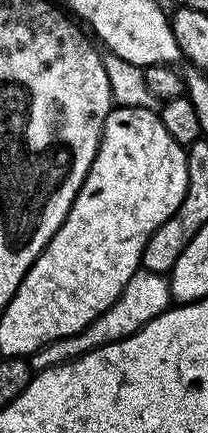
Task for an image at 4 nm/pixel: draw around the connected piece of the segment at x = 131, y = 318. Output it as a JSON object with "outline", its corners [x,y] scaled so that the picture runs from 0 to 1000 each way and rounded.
{"outline":[[[673,619],[635,637],[635,647],[615,647],[615,656],[596,656],[596,674],[577,674],[563,693],[442,748],[423,748],[399,762],[365,767],[346,776],[236,790],[207,808],[183,808],[168,818],[139,820],[144,852],[163,859],[226,855],[255,845],[337,836],[351,827],[380,827],[389,818],[418,818],[486,799],[596,785],[615,776],[635,776],[673,758],[692,758],[692,748],[712,748],[736,734],[769,730],[803,714],[803,644],[750,628],[712,628]]]}

